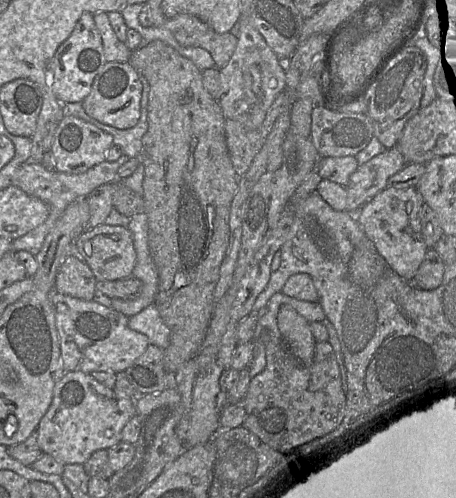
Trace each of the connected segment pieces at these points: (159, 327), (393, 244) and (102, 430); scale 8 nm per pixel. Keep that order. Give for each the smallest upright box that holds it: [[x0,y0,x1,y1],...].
[[128,303,171,350],[358,187,427,282],[35,372,136,465]]

